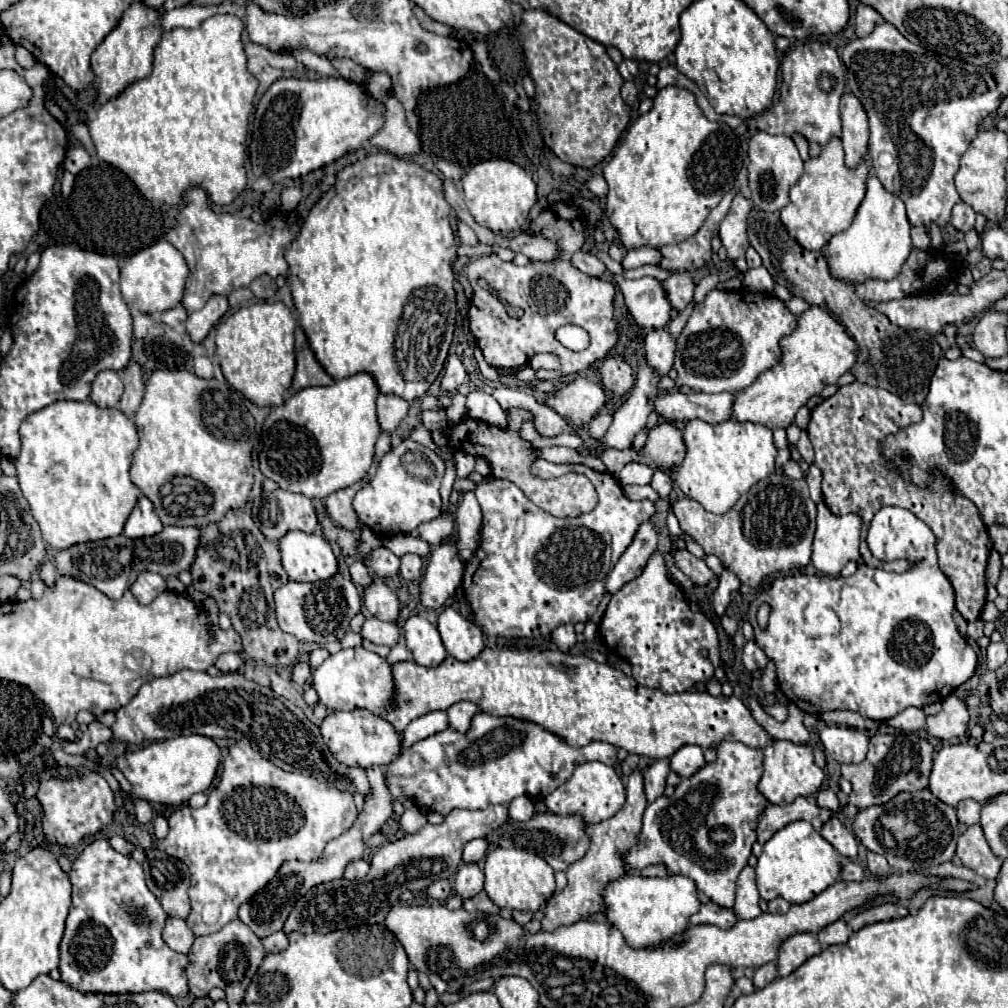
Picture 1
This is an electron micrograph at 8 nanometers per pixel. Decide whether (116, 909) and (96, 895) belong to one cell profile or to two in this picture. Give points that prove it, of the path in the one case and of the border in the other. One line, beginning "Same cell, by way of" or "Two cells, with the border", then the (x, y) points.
Same cell, by way of (106, 900)

